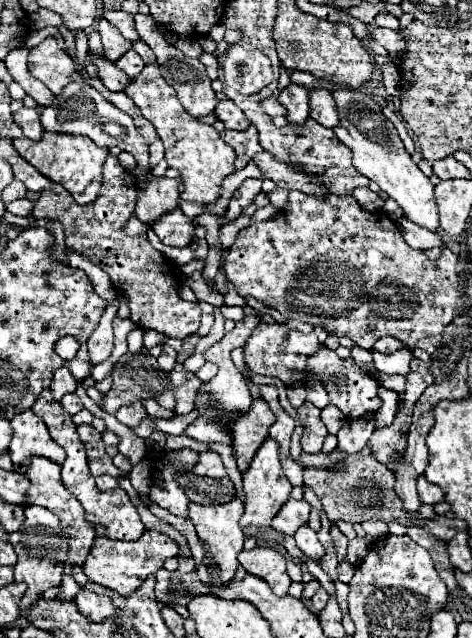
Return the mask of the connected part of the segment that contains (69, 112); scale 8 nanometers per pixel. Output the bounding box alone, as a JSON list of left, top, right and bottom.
[41,82,149,180]

